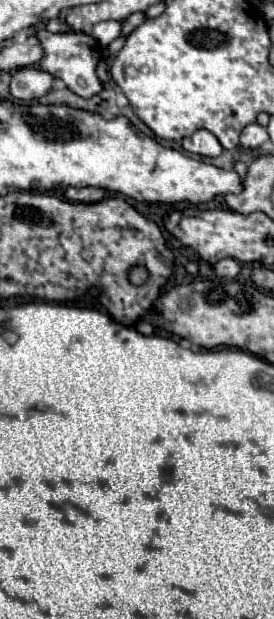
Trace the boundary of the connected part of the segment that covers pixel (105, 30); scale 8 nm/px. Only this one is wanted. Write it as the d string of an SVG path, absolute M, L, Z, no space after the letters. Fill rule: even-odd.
M107 20L107 22L99 22L99 24L93 26L91 36L93 36L95 40L99 40L99 44L107 46L107 44L111 44L111 42L121 34L123 24L125 24L125 20Z

